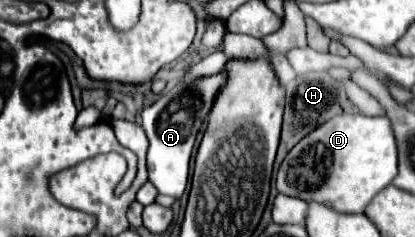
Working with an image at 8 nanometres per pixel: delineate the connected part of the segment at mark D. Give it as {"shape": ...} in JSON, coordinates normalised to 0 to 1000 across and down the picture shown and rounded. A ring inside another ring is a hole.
{"shape":[[[802,489],[720,591],[667,726],[667,802],[735,852],[773,852],[812,895],[870,903],[904,819],[957,743],[957,608],[928,489]]]}

